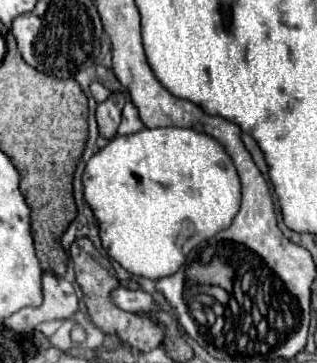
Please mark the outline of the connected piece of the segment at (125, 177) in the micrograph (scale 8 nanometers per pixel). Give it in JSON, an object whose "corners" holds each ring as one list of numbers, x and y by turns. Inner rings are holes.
{"corners":[[158,127,114,137,86,163,82,183,84,199,100,225,102,247,128,273,154,281,174,275,186,255,204,239,228,229,240,209,240,181,230,157,216,139,194,129]]}

